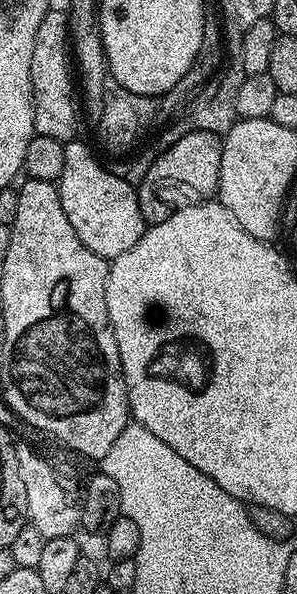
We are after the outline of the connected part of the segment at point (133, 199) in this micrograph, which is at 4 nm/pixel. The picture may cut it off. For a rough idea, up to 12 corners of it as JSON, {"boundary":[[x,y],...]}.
{"boundary":[[72,140],[57,183],[73,232],[114,260],[145,233],[139,196]]}

